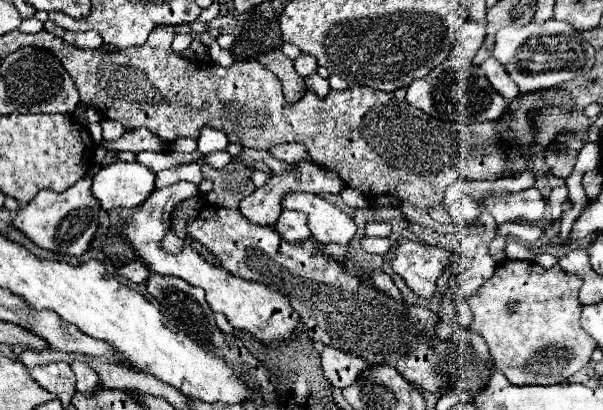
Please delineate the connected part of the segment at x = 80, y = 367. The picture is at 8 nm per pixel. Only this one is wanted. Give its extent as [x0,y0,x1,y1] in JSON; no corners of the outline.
[69,362,99,392]

